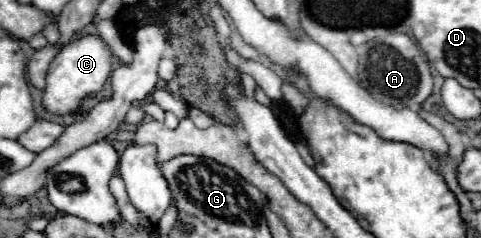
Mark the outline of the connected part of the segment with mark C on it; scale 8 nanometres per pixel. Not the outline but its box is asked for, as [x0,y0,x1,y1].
[43,34,113,114]

